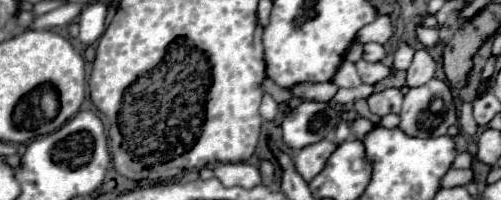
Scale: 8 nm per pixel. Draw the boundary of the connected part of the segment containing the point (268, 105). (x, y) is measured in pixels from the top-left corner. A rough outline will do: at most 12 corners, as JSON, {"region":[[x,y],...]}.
{"region":[[263,95],[259,113],[263,119],[273,119],[277,105],[271,95]]}

